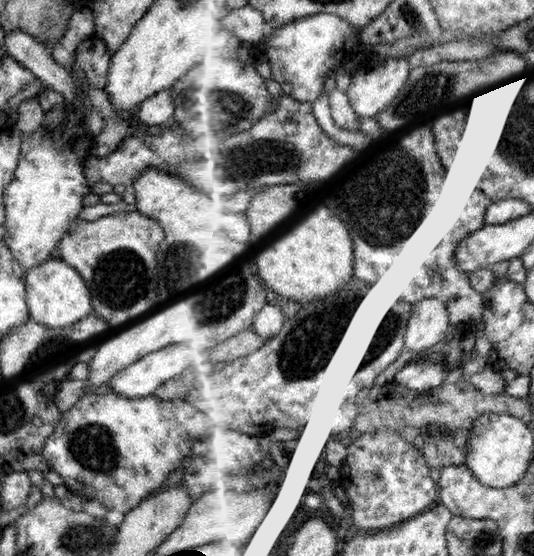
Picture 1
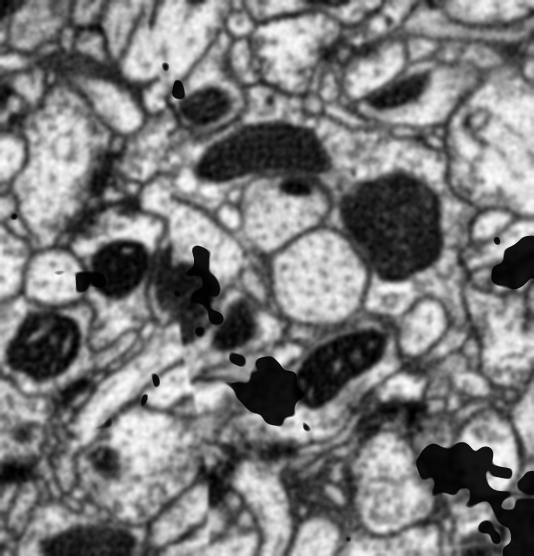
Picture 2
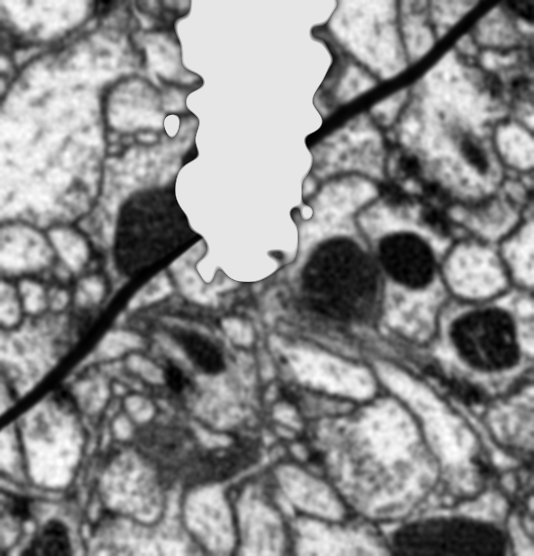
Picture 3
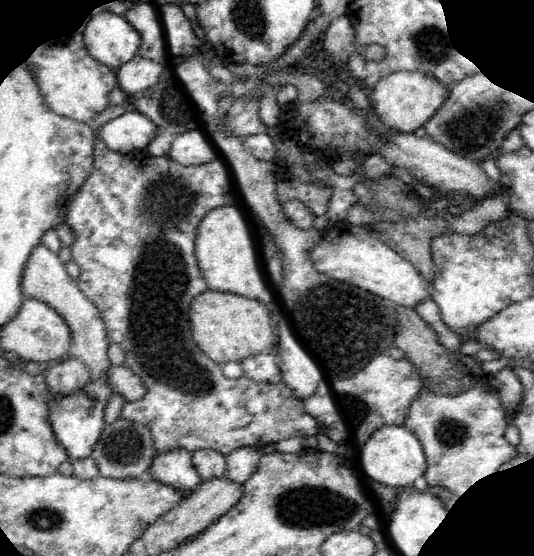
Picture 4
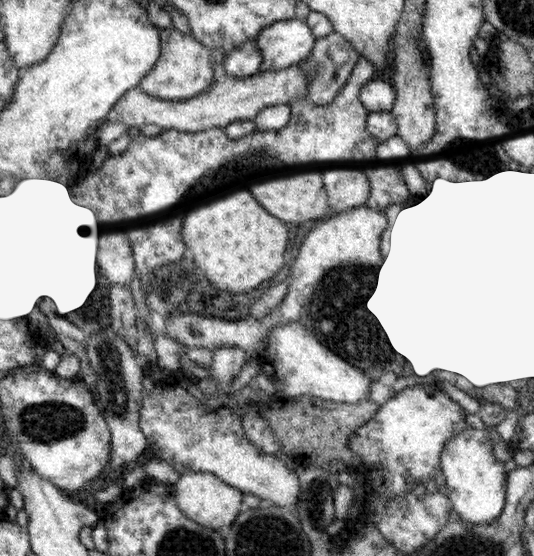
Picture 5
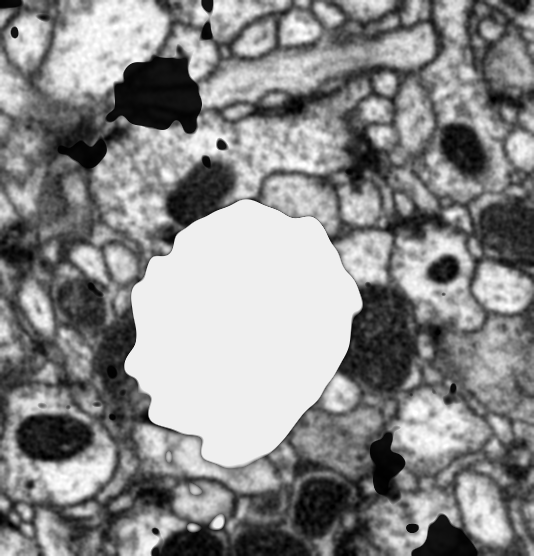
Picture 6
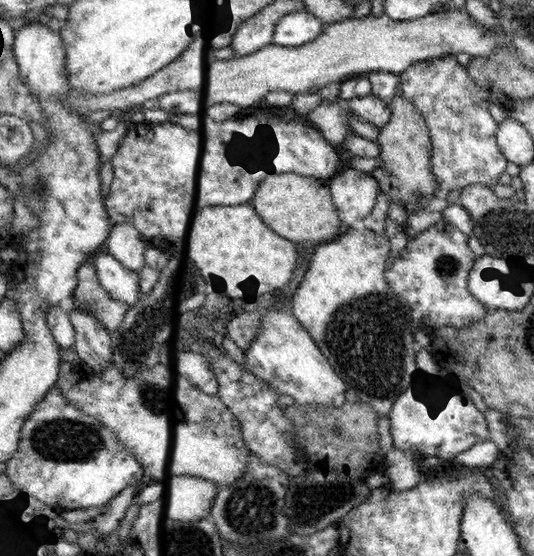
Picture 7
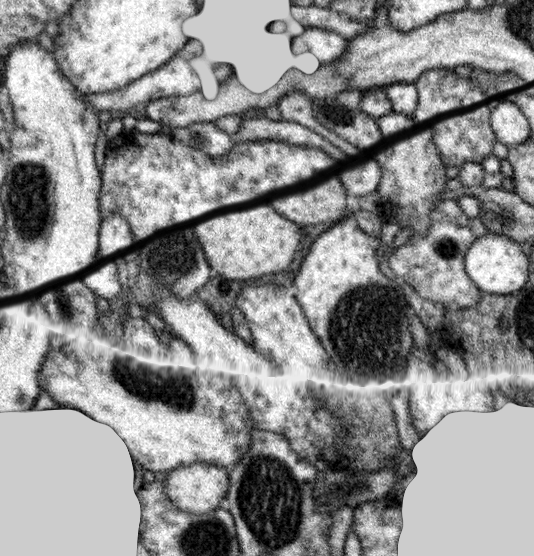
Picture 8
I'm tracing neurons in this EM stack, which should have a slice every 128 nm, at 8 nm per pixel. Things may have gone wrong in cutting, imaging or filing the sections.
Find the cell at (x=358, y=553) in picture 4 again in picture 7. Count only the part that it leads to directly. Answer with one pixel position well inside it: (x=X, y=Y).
(x=516, y=141)

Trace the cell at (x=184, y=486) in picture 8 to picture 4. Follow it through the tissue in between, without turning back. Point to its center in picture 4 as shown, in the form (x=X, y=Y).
(x=405, y=101)

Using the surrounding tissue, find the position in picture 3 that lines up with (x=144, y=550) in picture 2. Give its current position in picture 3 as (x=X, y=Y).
(x=380, y=549)

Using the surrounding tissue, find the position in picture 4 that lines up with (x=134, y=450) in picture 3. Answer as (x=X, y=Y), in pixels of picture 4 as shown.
(x=319, y=77)

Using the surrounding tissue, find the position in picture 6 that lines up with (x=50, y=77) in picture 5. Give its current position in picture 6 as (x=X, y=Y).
(x=48, y=66)

